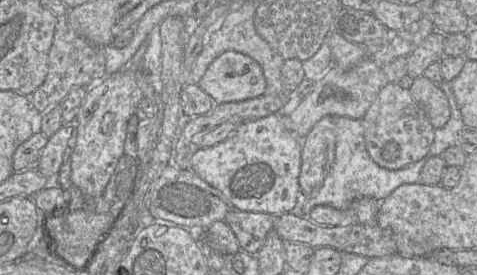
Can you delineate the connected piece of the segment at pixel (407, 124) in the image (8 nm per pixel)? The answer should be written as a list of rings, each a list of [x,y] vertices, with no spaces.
[[[387,83],[362,118],[366,149],[374,162],[387,169],[401,169],[424,158],[434,142],[435,128],[409,89]]]

